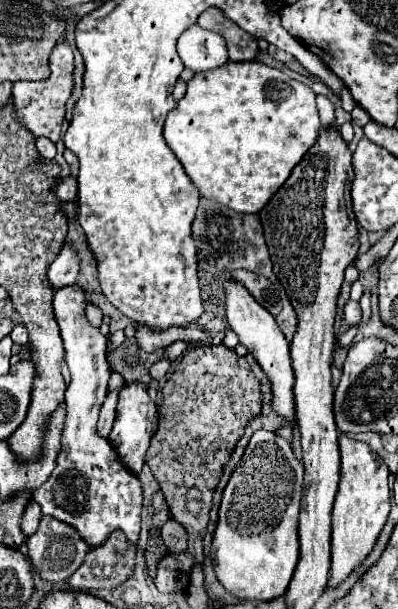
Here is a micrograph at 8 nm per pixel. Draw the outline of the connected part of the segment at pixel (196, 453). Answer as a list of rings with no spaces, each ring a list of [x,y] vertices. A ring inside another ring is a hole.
[[[225,345],[191,347],[167,379],[163,387],[163,405],[159,407],[159,429],[151,439],[147,465],[161,485],[171,509],[171,519],[187,529],[189,549],[185,553],[171,553],[159,561],[155,577],[159,591],[185,591],[189,581],[177,575],[189,573],[195,563],[203,563],[201,539],[209,521],[213,489],[247,421],[259,413],[259,379],[253,375],[247,359]]]

